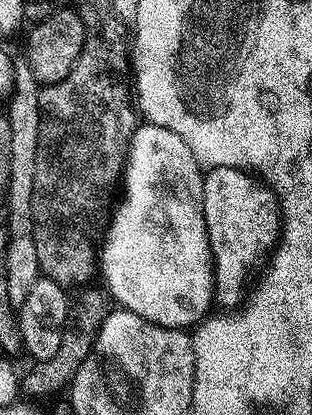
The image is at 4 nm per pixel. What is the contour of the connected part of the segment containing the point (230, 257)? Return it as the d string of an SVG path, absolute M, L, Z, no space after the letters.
M214 168L205 175L204 217L217 285L242 283L260 252L267 253L275 245L282 227L276 193L243 168Z

